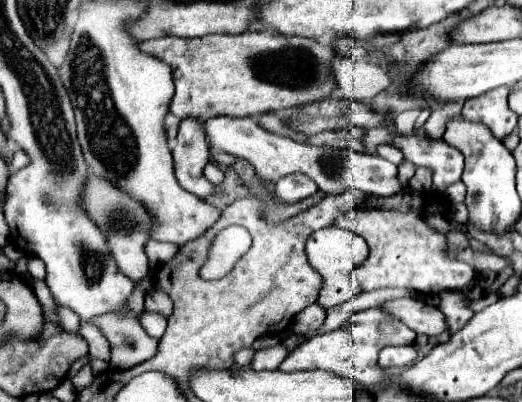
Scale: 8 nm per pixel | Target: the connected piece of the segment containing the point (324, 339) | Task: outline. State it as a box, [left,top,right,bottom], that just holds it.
[280,308,416,386]

